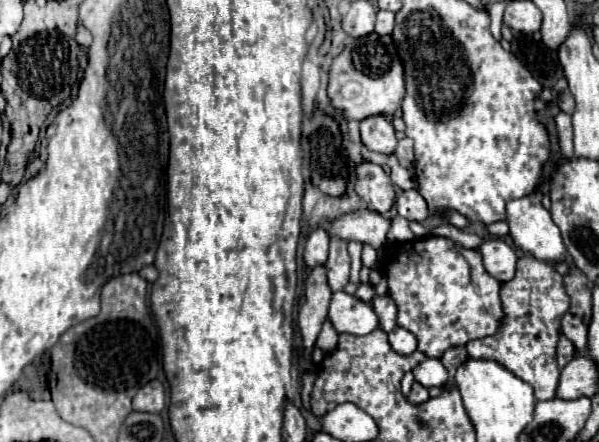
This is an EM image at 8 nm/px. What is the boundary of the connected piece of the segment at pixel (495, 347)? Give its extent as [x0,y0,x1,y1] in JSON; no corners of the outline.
[465,255,569,401]

